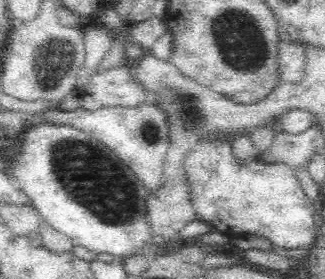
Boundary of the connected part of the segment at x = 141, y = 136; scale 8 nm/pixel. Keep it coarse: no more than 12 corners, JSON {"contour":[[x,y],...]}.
{"contour":[[158,104],[46,106],[26,128],[66,126],[110,148],[154,190],[170,146]]}

